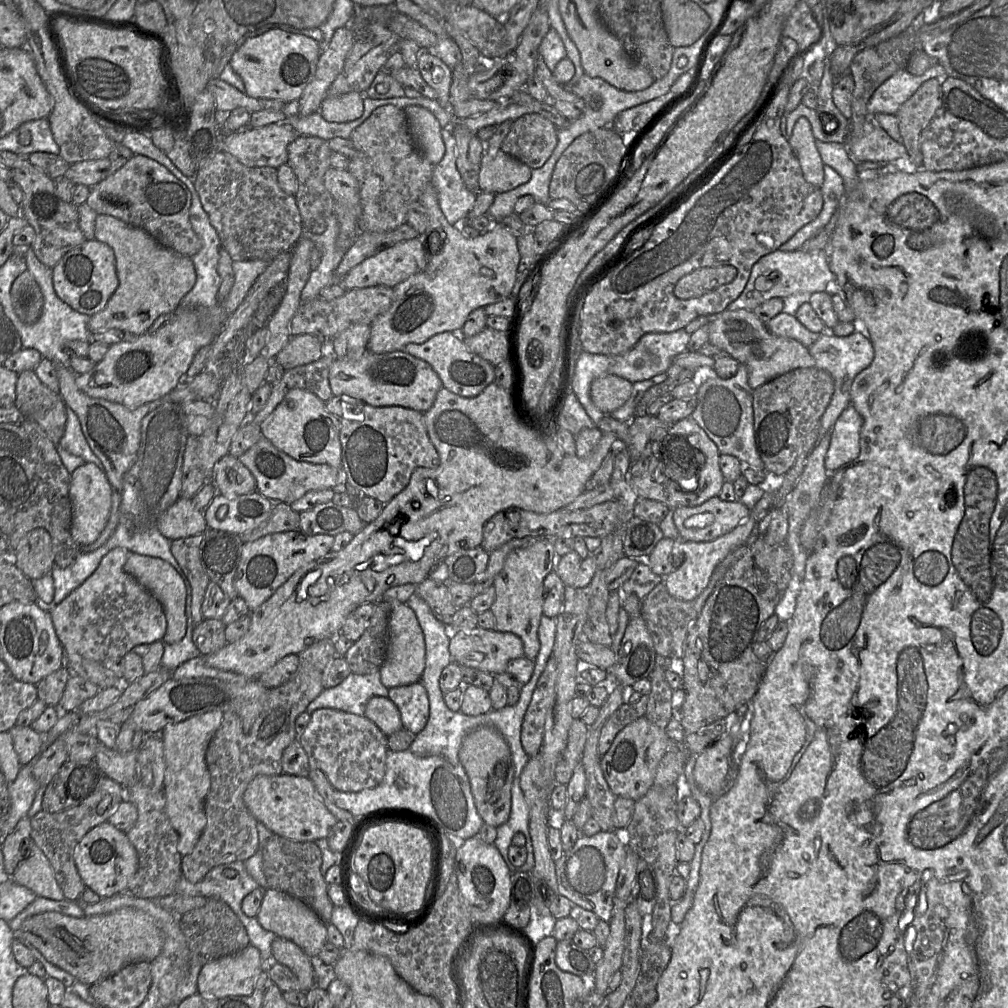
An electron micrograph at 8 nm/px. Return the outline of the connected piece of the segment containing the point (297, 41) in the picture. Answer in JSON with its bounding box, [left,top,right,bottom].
[229,29,321,104]

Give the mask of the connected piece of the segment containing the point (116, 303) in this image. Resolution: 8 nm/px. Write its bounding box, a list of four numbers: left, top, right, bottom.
[88,214,196,335]

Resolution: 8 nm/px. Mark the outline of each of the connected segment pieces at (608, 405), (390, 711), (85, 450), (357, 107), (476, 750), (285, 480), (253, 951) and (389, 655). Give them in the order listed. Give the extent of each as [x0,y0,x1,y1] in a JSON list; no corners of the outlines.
[[590,374,633,415],[365,696,403,737],[60,406,103,469],[318,92,363,123],[459,727,514,827],[238,437,345,504],[197,945,266,998],[379,600,426,689]]

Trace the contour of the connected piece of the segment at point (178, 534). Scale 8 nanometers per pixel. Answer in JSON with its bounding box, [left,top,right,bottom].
[157,497,208,541]

